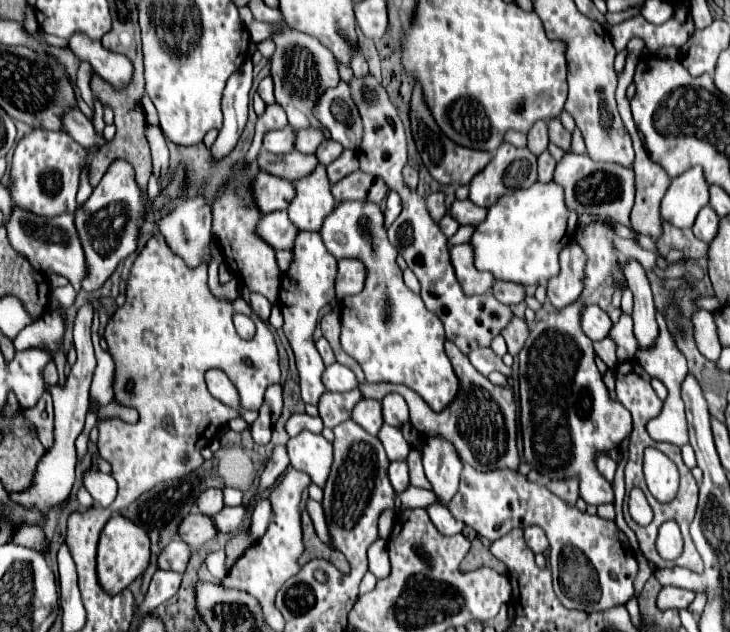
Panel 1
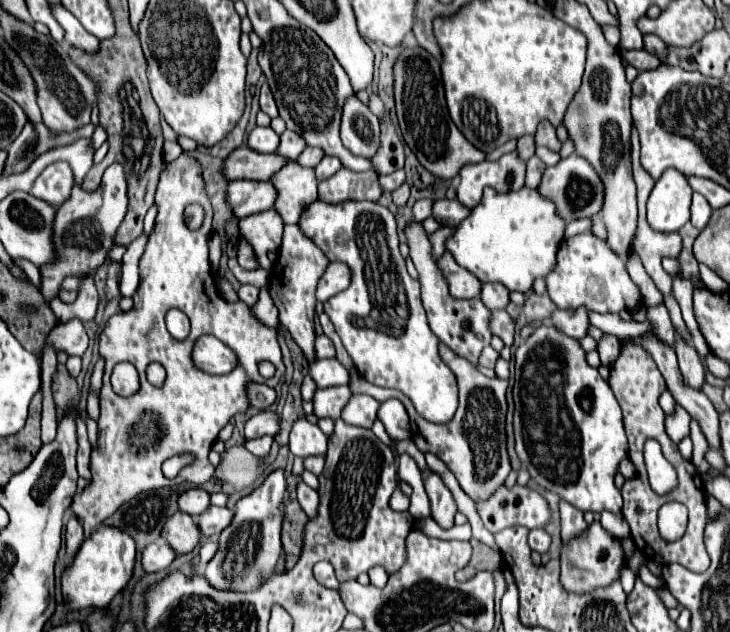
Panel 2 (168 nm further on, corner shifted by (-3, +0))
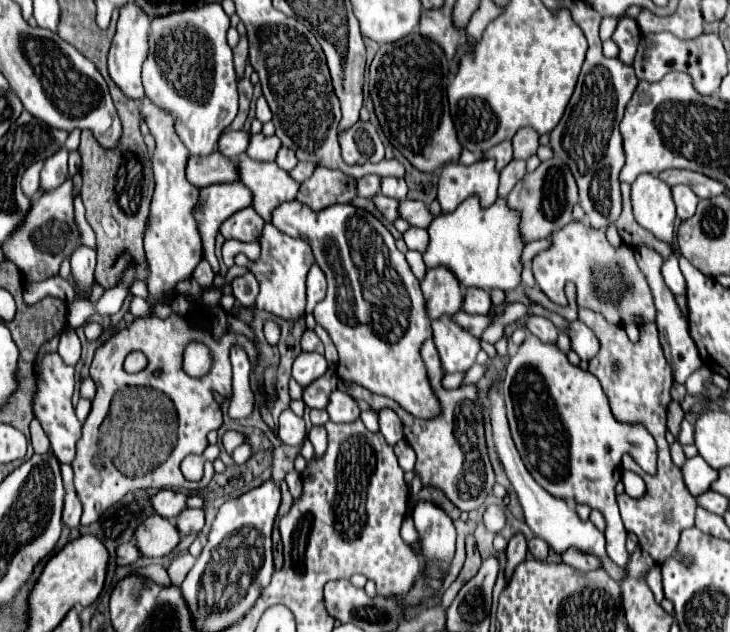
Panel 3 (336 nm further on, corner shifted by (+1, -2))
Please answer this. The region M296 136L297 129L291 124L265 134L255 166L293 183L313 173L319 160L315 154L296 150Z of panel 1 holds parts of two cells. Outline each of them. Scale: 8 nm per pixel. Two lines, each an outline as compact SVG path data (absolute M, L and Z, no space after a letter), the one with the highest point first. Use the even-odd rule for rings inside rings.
M291 124L272 130L263 137L262 149L272 154L289 154L296 150L297 129Z
M262 149L255 163L260 169L293 183L313 173L319 165L315 154L303 154L298 150L293 150L289 154L272 154Z

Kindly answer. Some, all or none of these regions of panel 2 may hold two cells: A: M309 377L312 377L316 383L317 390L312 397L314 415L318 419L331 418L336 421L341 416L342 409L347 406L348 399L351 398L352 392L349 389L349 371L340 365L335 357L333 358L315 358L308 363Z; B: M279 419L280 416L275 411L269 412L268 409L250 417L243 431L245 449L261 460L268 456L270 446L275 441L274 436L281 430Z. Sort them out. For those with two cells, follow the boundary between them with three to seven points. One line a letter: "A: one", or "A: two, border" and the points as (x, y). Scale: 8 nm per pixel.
A: two, border (346, 385), (339, 384), (317, 388)
B: two, border (273, 437), (271, 435), (262, 435), (246, 441)

